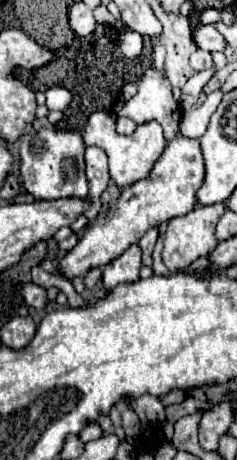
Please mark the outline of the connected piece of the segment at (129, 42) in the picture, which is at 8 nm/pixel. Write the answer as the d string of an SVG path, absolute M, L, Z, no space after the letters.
M125 32L125 34L121 34L121 38L119 38L119 50L123 52L123 56L127 60L139 58L139 54L143 50L141 34L137 34L137 32Z

